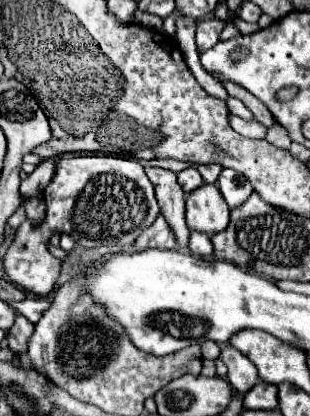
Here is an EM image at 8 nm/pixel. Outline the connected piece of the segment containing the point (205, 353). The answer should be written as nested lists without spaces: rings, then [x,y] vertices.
[[[205,340],[201,344],[201,352],[203,359],[215,360],[220,354],[220,348],[215,342]]]

